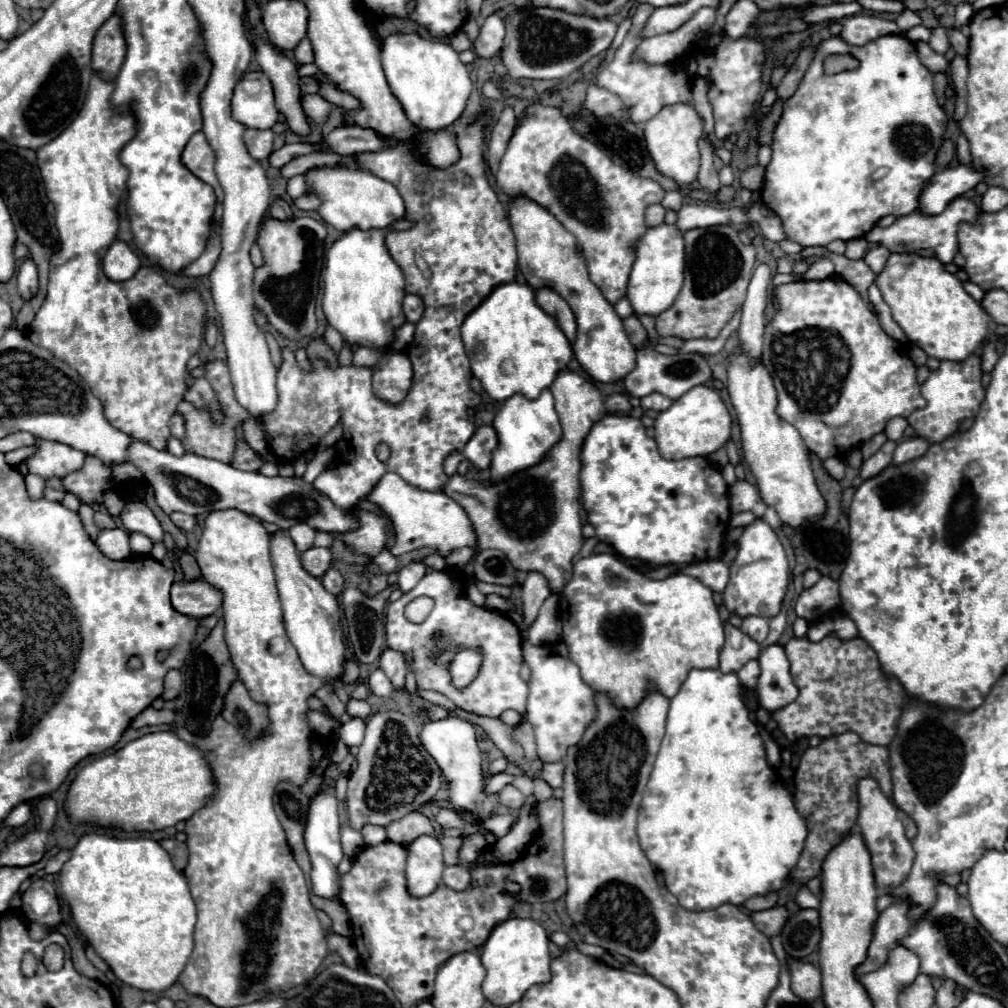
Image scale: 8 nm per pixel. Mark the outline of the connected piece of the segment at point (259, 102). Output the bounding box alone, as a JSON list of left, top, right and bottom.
[231,72,279,128]

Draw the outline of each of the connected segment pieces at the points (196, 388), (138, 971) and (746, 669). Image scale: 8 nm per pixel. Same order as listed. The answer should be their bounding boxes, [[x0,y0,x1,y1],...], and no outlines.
[[185,378,221,420],[57,834,197,992],[737,660,759,688]]

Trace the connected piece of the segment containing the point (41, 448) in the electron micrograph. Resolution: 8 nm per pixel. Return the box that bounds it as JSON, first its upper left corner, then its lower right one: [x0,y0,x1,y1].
[25,440,85,478]

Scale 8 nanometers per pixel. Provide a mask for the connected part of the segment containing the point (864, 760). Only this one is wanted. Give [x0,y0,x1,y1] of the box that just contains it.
[791,732,891,884]

